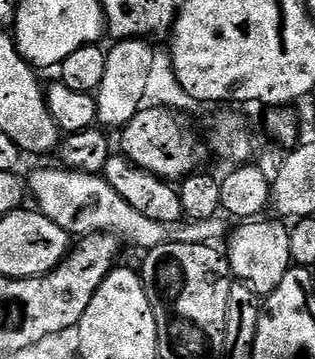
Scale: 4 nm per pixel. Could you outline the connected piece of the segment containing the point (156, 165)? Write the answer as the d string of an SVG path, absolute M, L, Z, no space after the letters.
M172 108L139 111L121 136L120 151L128 156L132 164L160 176L162 180L180 182L186 176L198 171L201 164L201 144L189 125L188 115Z

